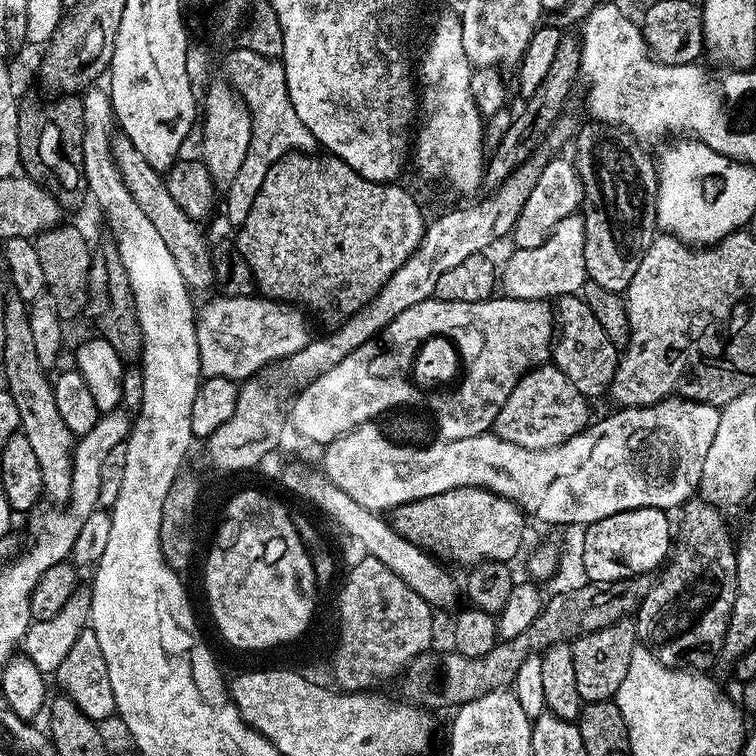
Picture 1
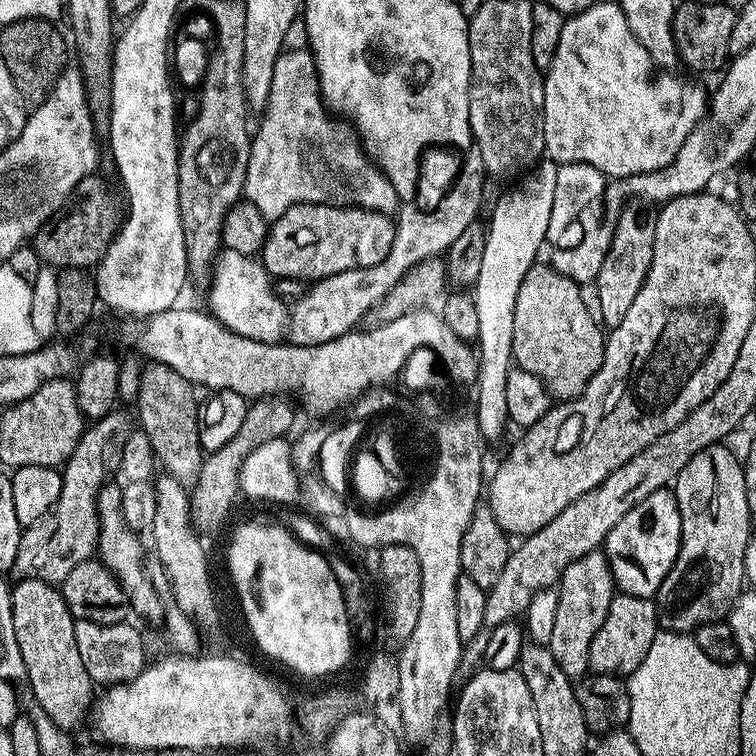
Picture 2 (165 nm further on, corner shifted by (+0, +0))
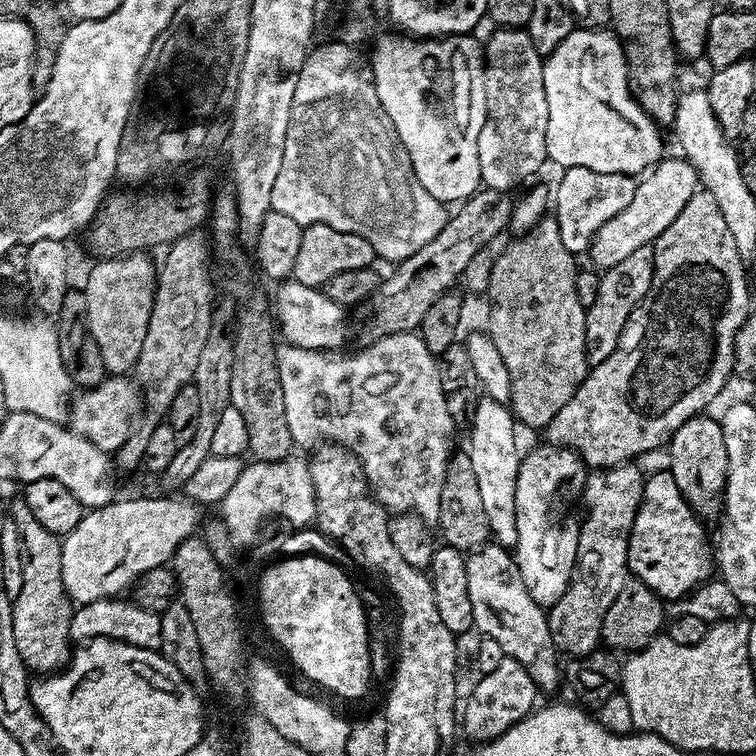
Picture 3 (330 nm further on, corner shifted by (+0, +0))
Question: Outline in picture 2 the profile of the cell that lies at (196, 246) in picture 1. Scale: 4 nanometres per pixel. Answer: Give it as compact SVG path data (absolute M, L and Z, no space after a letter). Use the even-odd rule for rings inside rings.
M224 248L216 253L216 262L206 287L207 311L234 334L263 344L277 343L285 335L289 309L285 301L276 295L273 277L268 275L259 259Z

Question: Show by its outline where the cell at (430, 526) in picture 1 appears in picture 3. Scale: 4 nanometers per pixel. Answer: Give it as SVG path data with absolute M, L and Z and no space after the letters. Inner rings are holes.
M705 190L699 192L694 198L690 198L690 202L686 202L686 206L682 206L682 210L673 216L669 225L665 229L661 229L650 247L654 258L650 286L646 290L646 294L642 294L640 301L629 310L628 317L618 330L618 338L614 342L614 346L610 346L610 350L606 354L595 357L591 361L588 373L584 375L584 381L570 394L570 398L566 398L566 402L562 402L562 406L552 410L546 418L535 425L536 440L544 447L544 450L568 454L564 452L573 448L577 458L592 467L591 475L596 478L615 475L617 473L615 471L630 460L644 456L647 452L662 447L664 443L667 445L669 442L675 441L684 429L693 423L694 417L692 415L702 411L727 386L736 364L738 368L741 363L740 343L744 340L744 332L754 320L754 316L752 316L752 288L748 285L750 276L742 270L742 266L738 262L738 250L734 246L734 238L730 238L730 230L722 218L722 210L718 210L718 202L714 202L714 194Z

